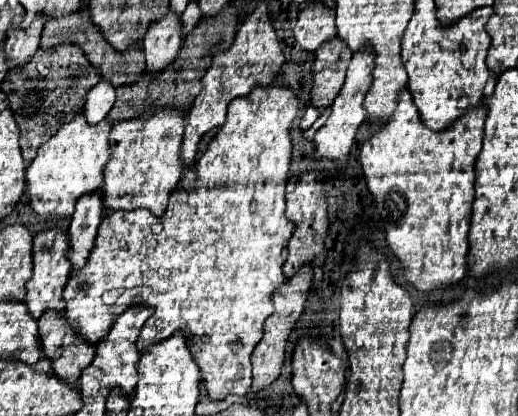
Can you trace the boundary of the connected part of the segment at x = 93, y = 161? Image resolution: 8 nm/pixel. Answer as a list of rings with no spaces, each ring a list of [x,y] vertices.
[[[78,113],[74,115],[70,125],[60,127],[58,133],[38,149],[36,159],[26,169],[28,199],[36,215],[40,215],[42,219],[66,219],[74,213],[74,205],[82,195],[90,195],[102,189],[102,169],[110,153],[110,129],[112,127],[106,121],[88,125],[84,113]]]

